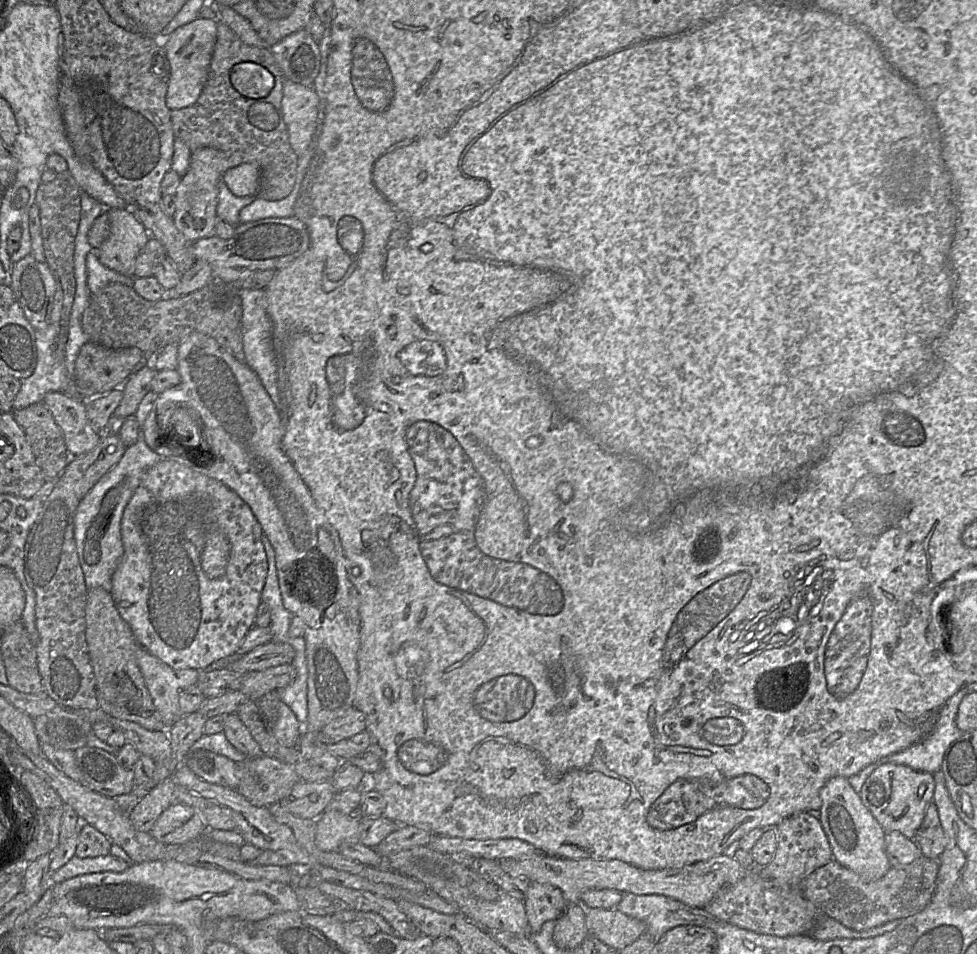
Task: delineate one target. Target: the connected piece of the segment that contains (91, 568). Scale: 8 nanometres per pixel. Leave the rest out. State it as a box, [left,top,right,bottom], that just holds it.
[73,438,162,593]

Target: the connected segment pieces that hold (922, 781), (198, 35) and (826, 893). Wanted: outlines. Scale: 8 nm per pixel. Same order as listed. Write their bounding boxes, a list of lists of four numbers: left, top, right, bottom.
[[858,763,934,840],[164,17,217,110],[799,856,938,931]]

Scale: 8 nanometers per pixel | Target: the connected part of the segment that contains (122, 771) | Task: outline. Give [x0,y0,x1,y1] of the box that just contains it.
[75,745,134,798]

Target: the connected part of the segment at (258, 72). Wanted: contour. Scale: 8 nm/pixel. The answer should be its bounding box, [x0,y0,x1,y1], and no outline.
[230,62,275,99]

